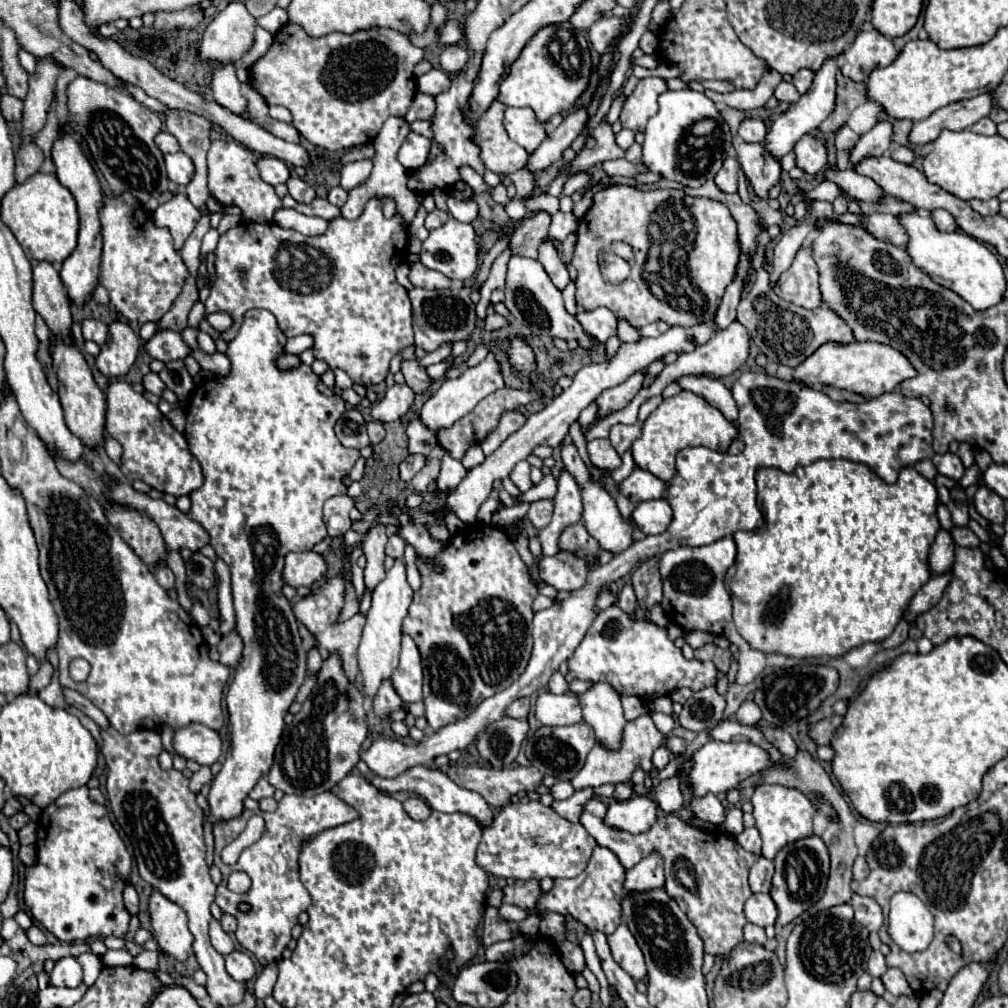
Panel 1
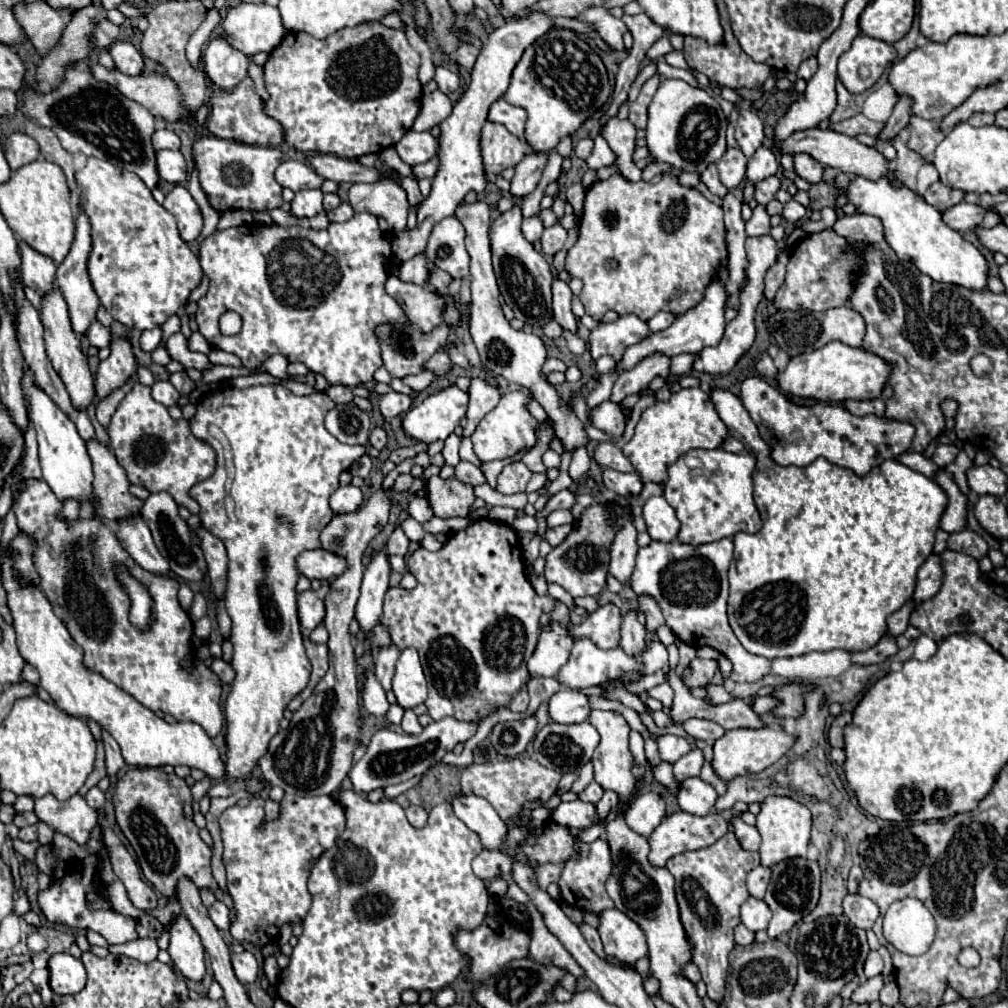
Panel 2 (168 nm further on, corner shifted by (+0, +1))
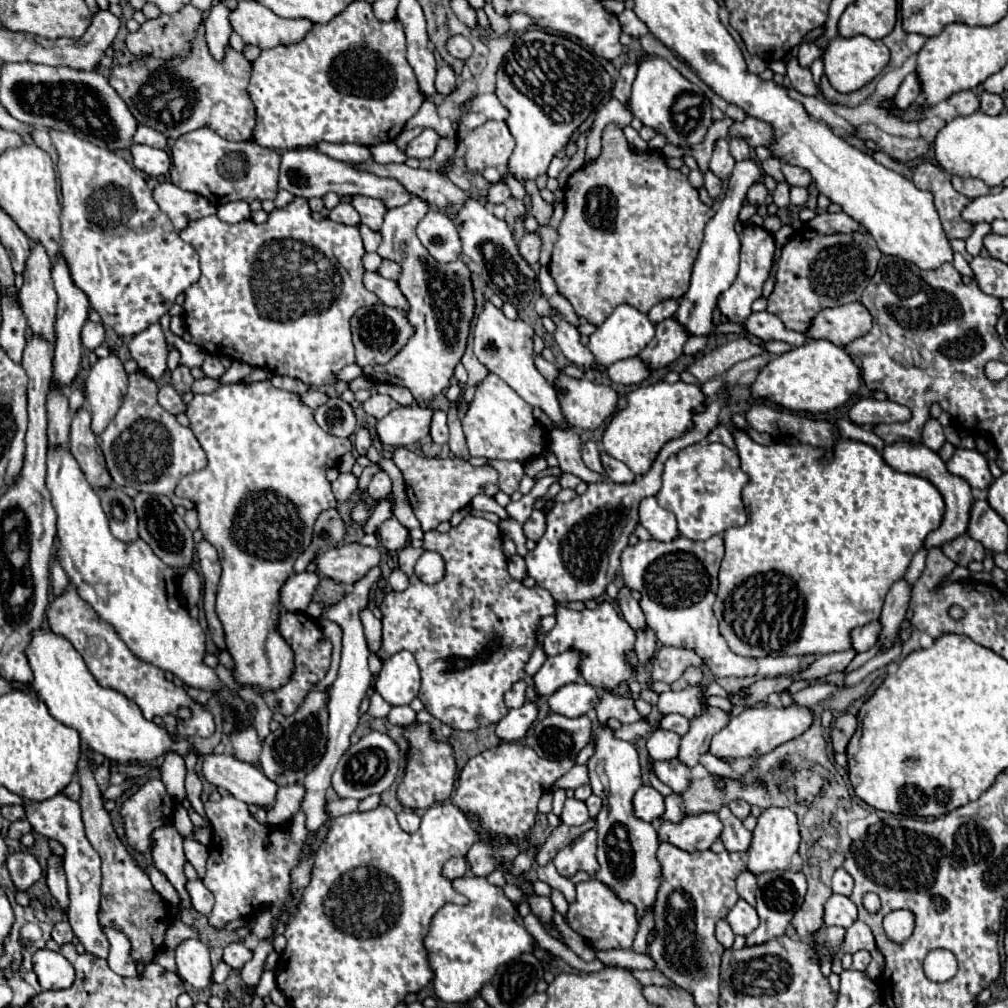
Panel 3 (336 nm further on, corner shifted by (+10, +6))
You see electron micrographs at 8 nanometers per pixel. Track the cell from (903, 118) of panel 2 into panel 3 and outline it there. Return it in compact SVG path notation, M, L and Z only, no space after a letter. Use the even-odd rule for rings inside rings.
M911 72L903 84L899 86L895 98L893 98L893 106L897 106L897 110L905 110L909 104L913 104L917 98L921 96L921 86L917 82L917 74Z

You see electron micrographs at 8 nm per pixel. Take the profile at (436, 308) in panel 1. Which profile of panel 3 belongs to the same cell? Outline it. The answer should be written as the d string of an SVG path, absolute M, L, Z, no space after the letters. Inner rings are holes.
M365 272L363 284L365 284L367 290L371 290L373 294L377 294L379 300L381 300L385 306L399 308L399 310L403 310L403 312L409 310L409 304L405 302L405 296L401 294L397 282L387 280L387 278L381 278L377 272Z

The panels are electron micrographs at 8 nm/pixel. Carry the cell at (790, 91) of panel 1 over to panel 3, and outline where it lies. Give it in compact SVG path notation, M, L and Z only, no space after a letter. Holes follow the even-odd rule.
M795 58L787 64L787 78L791 80L791 86L793 86L795 90L799 90L801 94L817 96L817 88L815 88L815 84L813 84L811 70L809 70L809 68L801 68Z

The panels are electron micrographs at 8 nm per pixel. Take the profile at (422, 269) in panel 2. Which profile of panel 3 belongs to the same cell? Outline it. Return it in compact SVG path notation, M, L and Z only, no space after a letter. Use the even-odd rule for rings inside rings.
M383 260L381 268L377 270L377 274L381 274L383 278L389 278L389 280L399 280L401 276L401 266L397 262L391 262L391 260Z

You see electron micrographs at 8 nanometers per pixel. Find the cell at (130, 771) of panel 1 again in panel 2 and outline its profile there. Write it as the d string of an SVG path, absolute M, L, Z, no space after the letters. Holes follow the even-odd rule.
M159 767L127 771L117 783L113 803L117 823L135 849L143 875L167 899L175 897L175 885L181 877L193 879L199 889L217 889L217 881L213 879L209 867L211 849L201 841L197 833L199 829L193 823L191 789L187 787L185 779L177 777L175 773L167 775Z

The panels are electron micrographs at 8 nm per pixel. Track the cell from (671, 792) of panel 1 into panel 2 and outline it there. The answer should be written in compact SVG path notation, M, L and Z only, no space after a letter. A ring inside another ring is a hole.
M699 747L691 749L687 755L683 755L675 765L673 765L673 773L675 773L675 779L677 781L683 781L687 777L697 777L701 773L701 767L703 767L703 751Z

